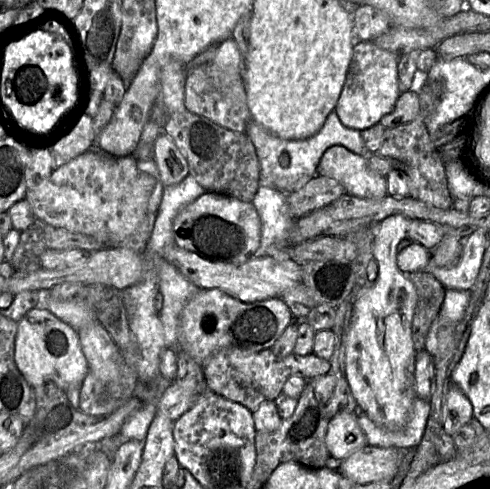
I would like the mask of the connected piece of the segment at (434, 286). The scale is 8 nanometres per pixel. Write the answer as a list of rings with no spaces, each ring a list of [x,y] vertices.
[[[422,270],[412,272],[409,278],[415,285],[418,296],[412,321],[412,338],[417,353],[424,348],[426,335],[439,315],[447,288],[431,273]]]

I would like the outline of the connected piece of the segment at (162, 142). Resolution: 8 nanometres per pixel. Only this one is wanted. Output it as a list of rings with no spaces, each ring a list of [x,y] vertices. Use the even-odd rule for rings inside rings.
[[[162,133],[153,144],[153,161],[163,187],[177,185],[189,175],[186,158],[166,134]]]

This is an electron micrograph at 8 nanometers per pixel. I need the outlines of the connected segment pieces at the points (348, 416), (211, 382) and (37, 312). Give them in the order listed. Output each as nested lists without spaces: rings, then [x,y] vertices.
[[[354,412],[340,413],[330,419],[326,433],[326,446],[330,455],[339,462],[367,446],[365,435]]]
[[[238,348],[221,349],[211,354],[201,365],[207,388],[223,398],[238,403],[251,413],[268,401],[274,401],[280,394],[287,379],[292,375],[313,380],[330,372],[330,361],[314,353],[300,356],[294,352],[285,358],[277,358],[272,349],[247,352]]]
[[[39,308],[31,309],[18,322],[15,363],[32,388],[52,381],[66,391],[71,386],[81,386],[89,373],[77,331],[48,310]]]

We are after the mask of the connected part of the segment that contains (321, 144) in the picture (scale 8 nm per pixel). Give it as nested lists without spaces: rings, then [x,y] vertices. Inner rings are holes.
[[[334,110],[328,114],[320,131],[307,139],[282,139],[253,120],[249,122],[245,134],[256,150],[260,164],[261,186],[269,186],[284,193],[304,186],[316,174],[322,155],[331,146],[341,145],[351,152],[365,157],[374,154],[367,150],[361,132],[344,126]]]

